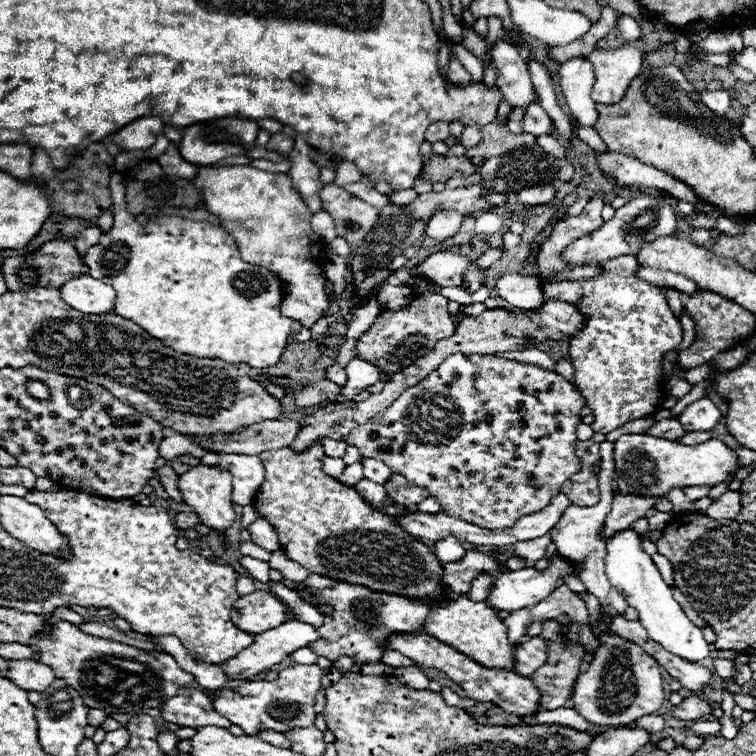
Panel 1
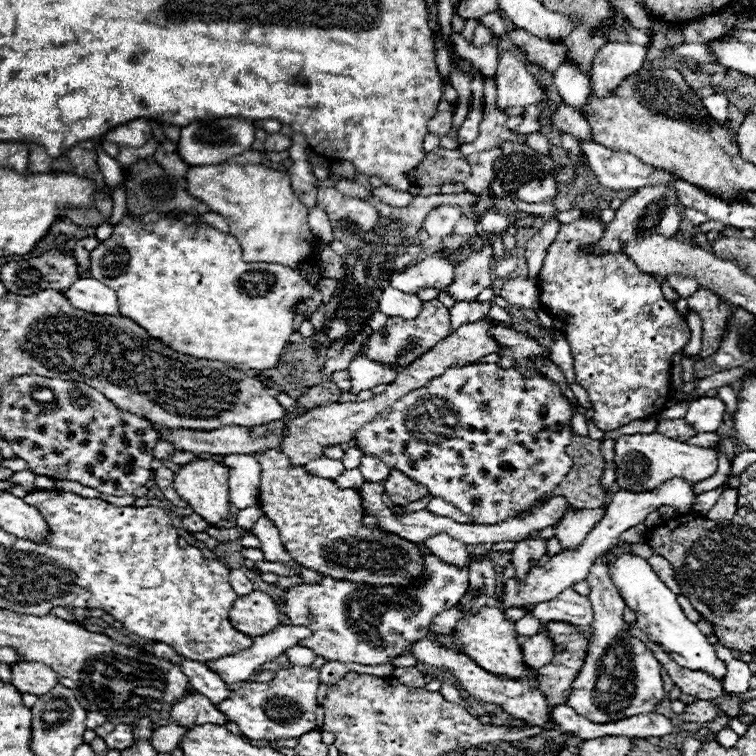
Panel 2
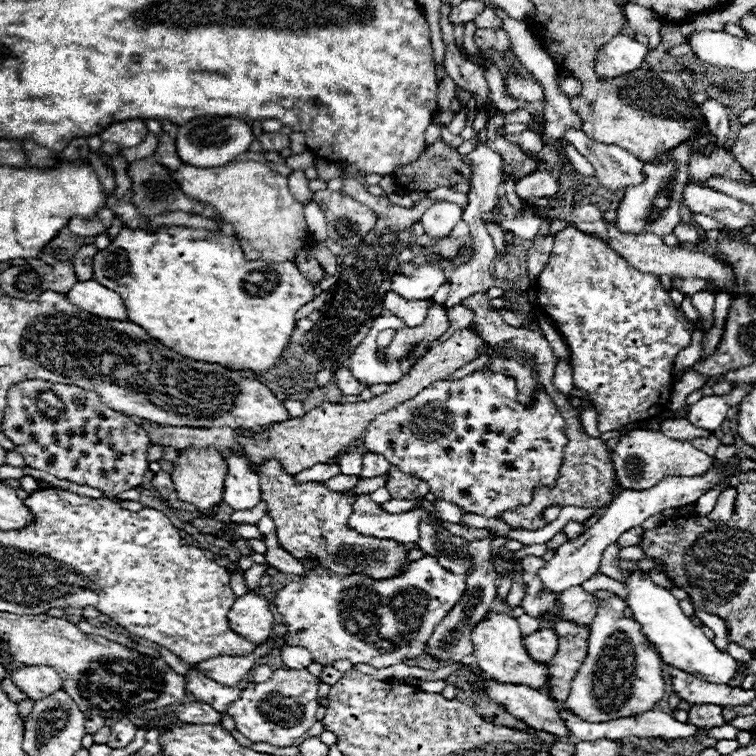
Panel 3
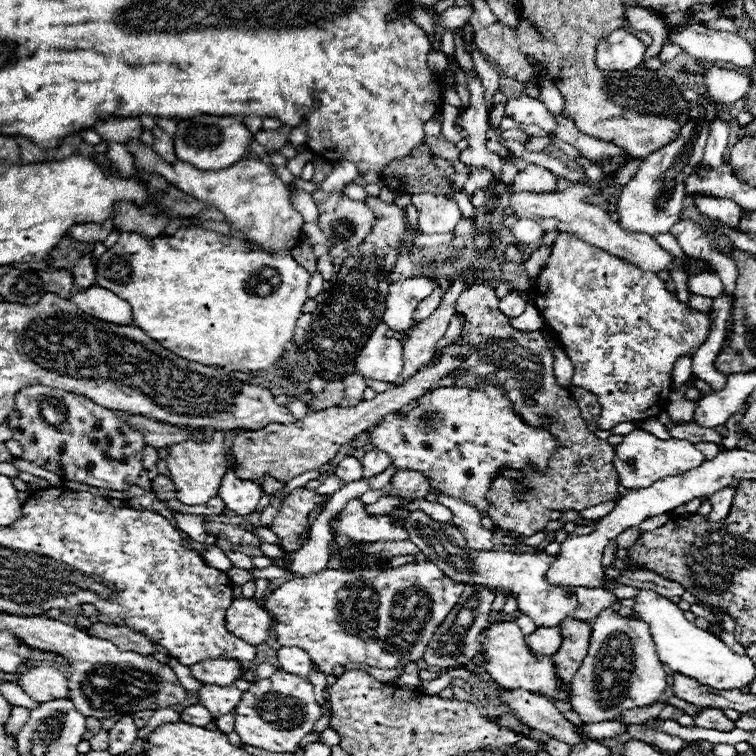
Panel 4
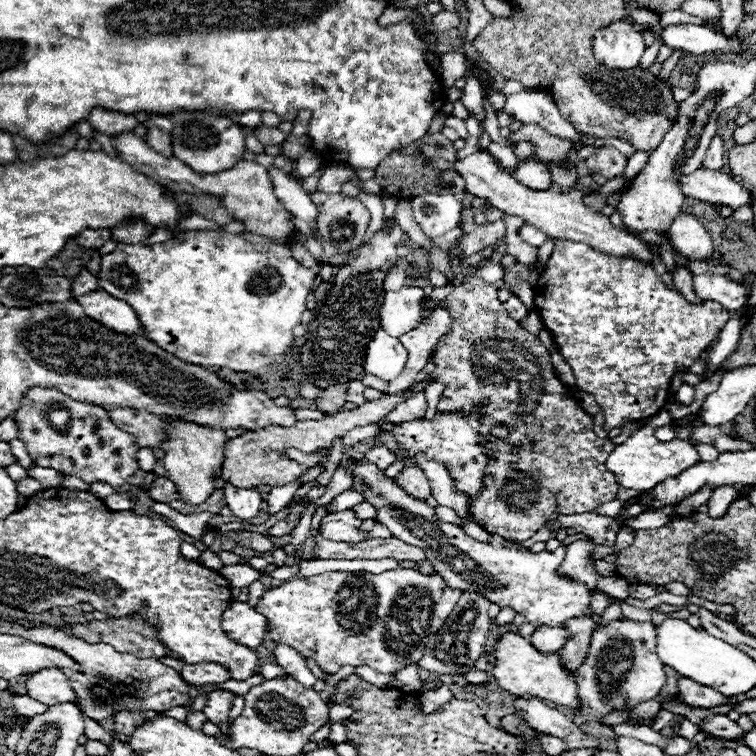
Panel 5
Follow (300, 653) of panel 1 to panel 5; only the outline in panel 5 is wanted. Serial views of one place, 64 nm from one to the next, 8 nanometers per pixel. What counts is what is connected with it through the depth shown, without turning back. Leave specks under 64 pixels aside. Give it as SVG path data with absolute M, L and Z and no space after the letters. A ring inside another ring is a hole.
M276 644L274 648L274 658L278 660L278 664L292 676L296 678L300 684L312 688L316 682L316 676L306 668L306 662L302 658L302 654L286 644Z

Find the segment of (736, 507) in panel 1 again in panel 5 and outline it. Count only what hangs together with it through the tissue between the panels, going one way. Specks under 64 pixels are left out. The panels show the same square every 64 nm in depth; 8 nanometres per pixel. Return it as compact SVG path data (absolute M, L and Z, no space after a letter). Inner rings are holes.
M720 486L718 490L712 492L708 500L708 514L712 518L720 518L726 514L728 506L738 498L738 490L734 486Z

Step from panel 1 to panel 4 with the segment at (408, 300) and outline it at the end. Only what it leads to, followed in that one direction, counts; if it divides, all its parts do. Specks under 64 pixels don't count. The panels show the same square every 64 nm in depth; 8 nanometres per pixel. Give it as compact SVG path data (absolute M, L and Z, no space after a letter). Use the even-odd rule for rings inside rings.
M439 287L434 288L434 294L430 294L430 298L424 300L424 302L418 306L418 310L416 310L416 320L422 322L424 318L428 318L428 316L438 308L440 300L444 300L444 294L446 294L446 290L441 290Z

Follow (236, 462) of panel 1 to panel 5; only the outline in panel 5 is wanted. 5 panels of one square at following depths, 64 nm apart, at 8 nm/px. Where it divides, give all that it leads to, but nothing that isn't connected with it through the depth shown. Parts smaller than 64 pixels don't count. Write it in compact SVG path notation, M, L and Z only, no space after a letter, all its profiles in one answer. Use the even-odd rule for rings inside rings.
M224 486L224 500L226 506L232 510L232 514L240 520L250 520L254 516L258 516L260 512L260 504L262 498L260 494L252 488L252 490L244 490L244 488L234 488L234 486Z

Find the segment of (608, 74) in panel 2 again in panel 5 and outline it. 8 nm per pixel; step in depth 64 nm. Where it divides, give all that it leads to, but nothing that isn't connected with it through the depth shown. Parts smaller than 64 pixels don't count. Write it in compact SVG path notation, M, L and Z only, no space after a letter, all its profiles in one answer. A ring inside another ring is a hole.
M618 20L602 30L598 30L592 38L596 62L608 68L634 68L638 66L646 44L642 32L636 30L628 20Z

